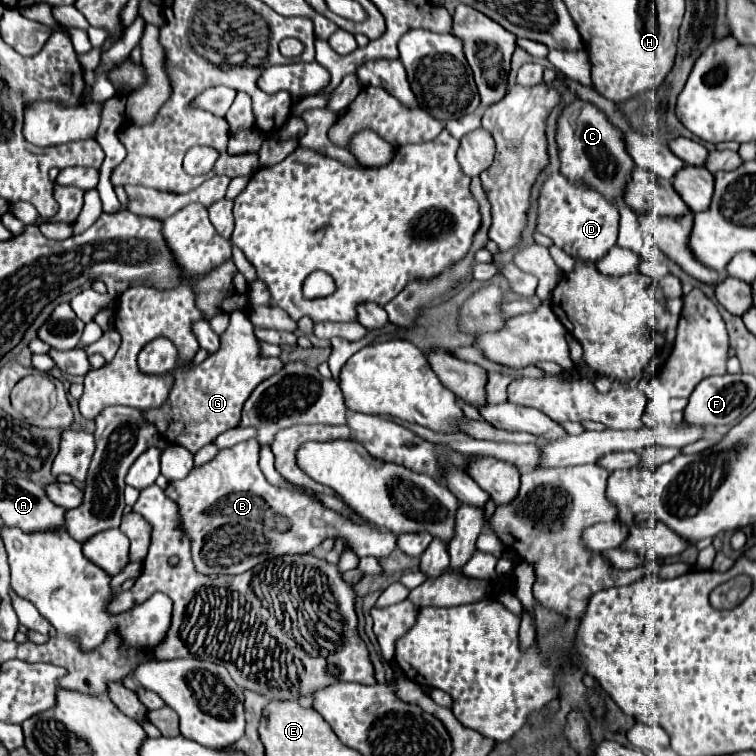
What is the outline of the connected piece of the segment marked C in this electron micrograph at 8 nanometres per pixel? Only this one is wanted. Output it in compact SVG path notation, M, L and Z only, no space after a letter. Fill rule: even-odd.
M575 99L559 115L555 139L559 145L561 173L565 177L583 179L587 185L601 191L609 201L615 201L615 197L623 197L623 189L635 163L625 149L621 133L609 123L603 111L599 111L589 101Z

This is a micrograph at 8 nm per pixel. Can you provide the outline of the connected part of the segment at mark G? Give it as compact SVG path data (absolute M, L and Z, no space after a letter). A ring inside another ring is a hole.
M239 311L231 315L229 327L221 335L221 347L199 365L195 365L193 359L179 365L177 349L167 339L155 339L153 345L151 375L171 373L173 385L165 403L157 409L145 409L143 415L157 427L157 431L161 431L161 435L165 435L165 439L169 439L169 443L181 445L191 453L213 443L213 439L223 431L239 427L245 399L261 381L283 369L283 361L279 357L263 357L257 353L259 343L253 335L253 325L247 315Z

